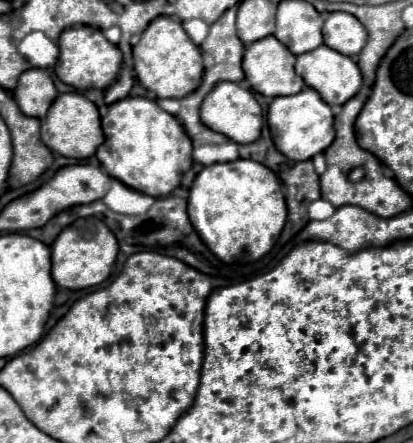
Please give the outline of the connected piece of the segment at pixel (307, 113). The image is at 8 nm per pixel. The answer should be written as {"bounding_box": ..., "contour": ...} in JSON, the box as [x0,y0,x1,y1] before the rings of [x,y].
{"bounding_box":[267,87,335,161],"contour":[[[305,87],[301,93],[295,93],[291,97],[275,97],[273,103],[269,105],[267,123],[269,123],[275,147],[287,159],[293,159],[293,161],[307,161],[317,153],[323,153],[335,139],[331,107],[319,97],[315,89],[309,89],[309,87]]]}

